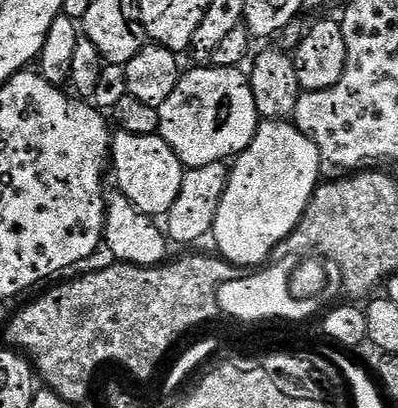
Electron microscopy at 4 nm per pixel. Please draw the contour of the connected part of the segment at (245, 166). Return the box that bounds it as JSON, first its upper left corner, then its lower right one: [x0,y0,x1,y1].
[211,120,323,270]

